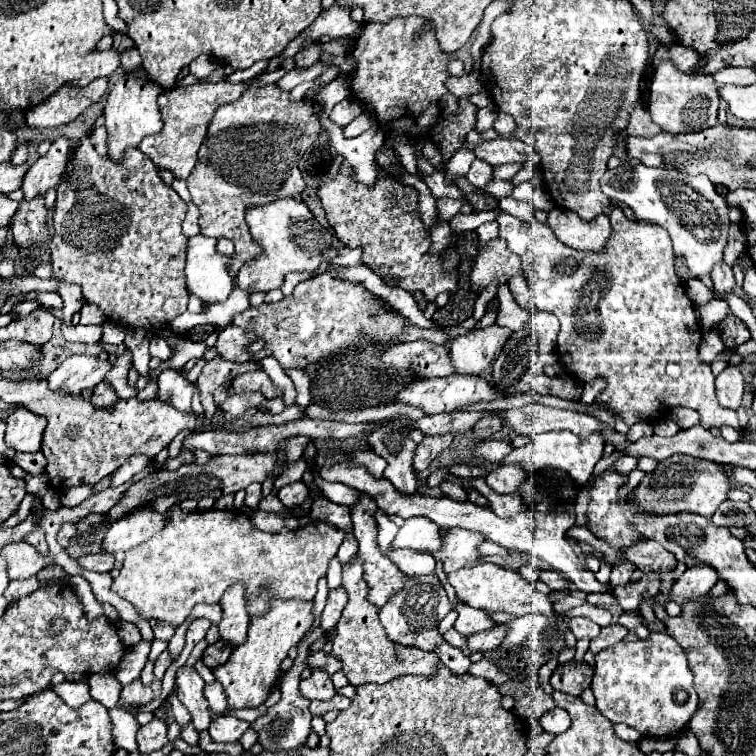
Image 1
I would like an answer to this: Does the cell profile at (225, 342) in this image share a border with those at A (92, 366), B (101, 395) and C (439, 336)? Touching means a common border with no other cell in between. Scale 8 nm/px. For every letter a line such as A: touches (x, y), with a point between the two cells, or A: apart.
A: apart
B: apart
C: touches (244, 329)

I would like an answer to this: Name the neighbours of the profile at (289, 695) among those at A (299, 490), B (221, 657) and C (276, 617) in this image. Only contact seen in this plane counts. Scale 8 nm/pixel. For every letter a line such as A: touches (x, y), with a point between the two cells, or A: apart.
A: apart
B: apart
C: touches (303, 637)

